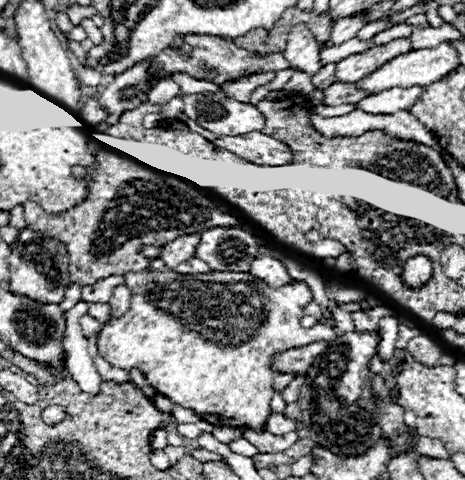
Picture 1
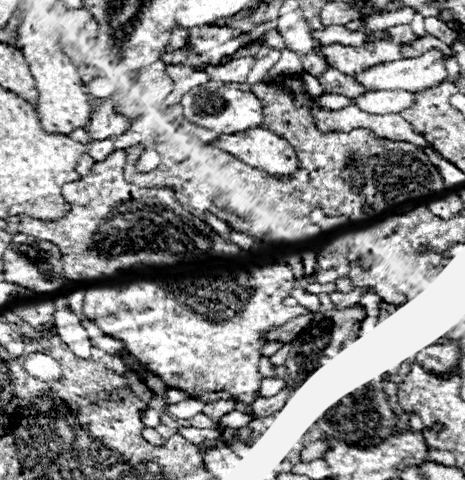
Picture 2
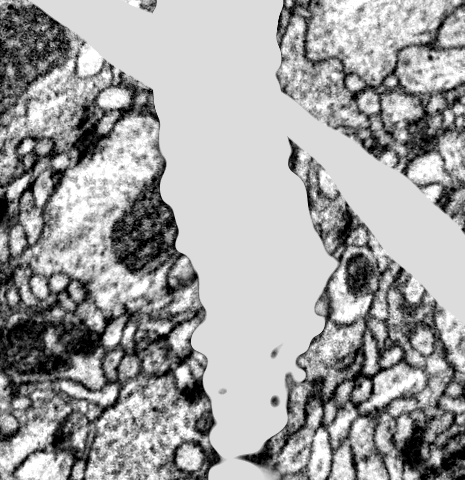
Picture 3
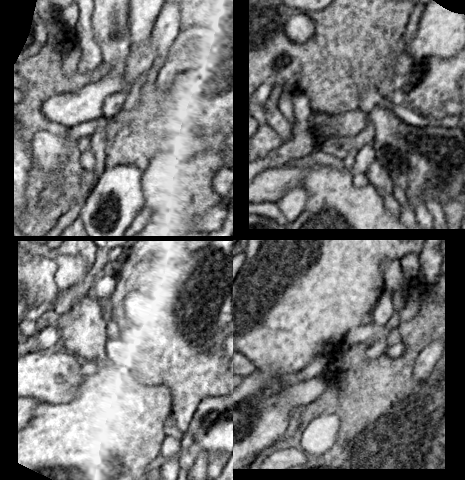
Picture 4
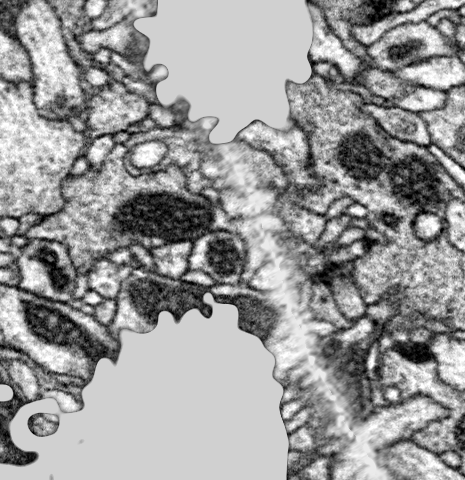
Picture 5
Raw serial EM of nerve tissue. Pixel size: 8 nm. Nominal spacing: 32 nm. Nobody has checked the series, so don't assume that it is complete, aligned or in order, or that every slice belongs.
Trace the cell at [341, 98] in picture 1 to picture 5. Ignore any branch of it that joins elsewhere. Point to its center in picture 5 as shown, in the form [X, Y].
[385, 84]

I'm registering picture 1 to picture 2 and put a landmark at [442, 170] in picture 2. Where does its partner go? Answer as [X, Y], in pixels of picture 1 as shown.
[455, 178]

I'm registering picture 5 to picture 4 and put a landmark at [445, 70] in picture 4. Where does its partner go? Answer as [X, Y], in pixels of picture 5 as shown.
[427, 379]

